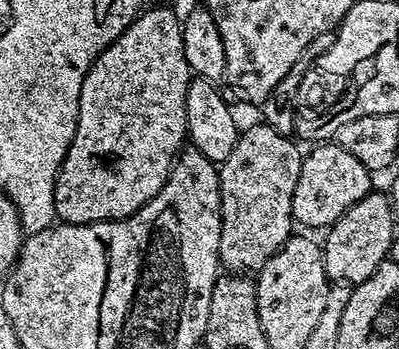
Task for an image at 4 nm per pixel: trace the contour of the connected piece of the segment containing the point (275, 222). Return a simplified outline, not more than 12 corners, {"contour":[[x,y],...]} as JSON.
{"contour":[[258,121],[220,164],[221,266],[292,238],[303,152]]}

